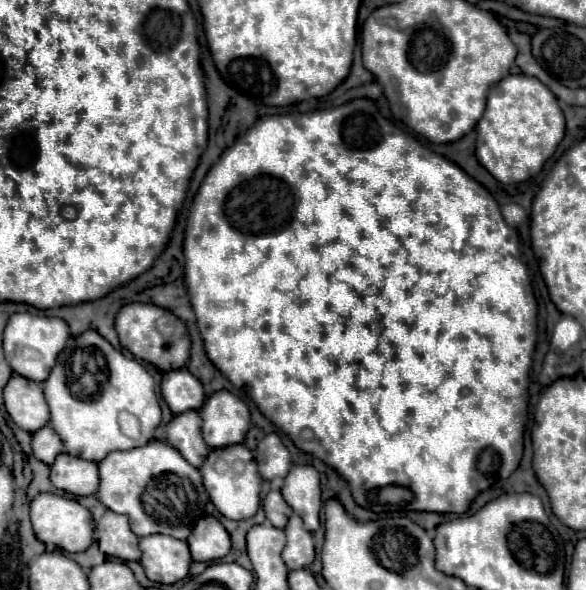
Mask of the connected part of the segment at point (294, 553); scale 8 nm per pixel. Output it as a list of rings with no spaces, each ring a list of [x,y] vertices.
[[[295,513],[291,515],[289,525],[285,527],[287,533],[287,545],[283,549],[283,561],[287,567],[293,569],[305,569],[315,561],[315,547],[311,533],[303,527],[303,519]]]

